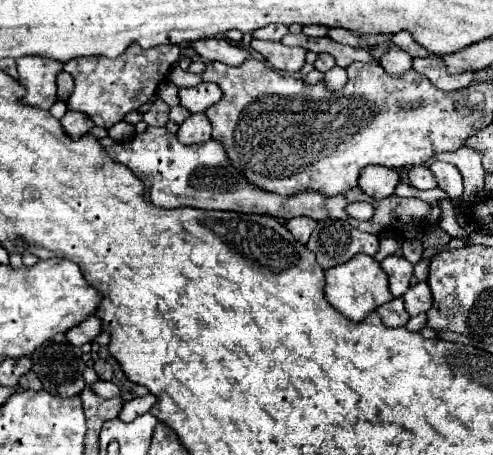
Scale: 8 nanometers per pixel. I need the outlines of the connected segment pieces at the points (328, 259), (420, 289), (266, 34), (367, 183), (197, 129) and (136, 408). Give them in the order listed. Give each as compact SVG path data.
M320 220L314 228L306 248L316 256L318 264L328 270L348 262L356 254L374 256L378 252L378 238L368 232L344 226L342 220Z
M418 282L414 286L408 288L408 292L402 296L404 298L404 304L406 304L406 310L410 316L416 316L416 314L422 314L422 312L428 312L434 304L434 298L432 298L432 292L428 288L426 282Z
M270 24L266 28L256 30L252 36L254 38L264 38L264 40L282 40L282 36L288 34L288 26L284 24Z
M368 166L360 172L358 186L372 198L388 198L398 184L398 172L384 166Z
M190 114L180 124L178 140L182 144L200 144L200 142L206 142L206 140L212 138L212 136L208 136L208 128L212 128L212 126L210 126L210 122L206 120L204 114Z
M146 394L142 398L134 398L134 400L126 402L122 412L120 412L120 420L122 422L132 422L134 418L142 416L144 412L148 412L154 406L154 402L156 402L156 398L152 394Z

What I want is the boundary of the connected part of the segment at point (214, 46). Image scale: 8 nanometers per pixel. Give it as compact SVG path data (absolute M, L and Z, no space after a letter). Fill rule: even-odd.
M208 38L208 40L196 40L190 44L204 60L224 62L228 66L240 66L244 60L250 58L250 52L244 48L238 48L226 40Z

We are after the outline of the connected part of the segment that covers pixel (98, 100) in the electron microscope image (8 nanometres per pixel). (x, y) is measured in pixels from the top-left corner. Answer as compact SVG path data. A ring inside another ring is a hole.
M132 44L116 60L104 56L70 60L64 64L64 72L72 74L74 78L74 92L68 100L68 108L88 114L96 126L108 130L116 122L120 122L128 112L140 110L156 94L160 80L164 80L170 74L178 58L180 58L178 46L156 46L144 50L138 44Z

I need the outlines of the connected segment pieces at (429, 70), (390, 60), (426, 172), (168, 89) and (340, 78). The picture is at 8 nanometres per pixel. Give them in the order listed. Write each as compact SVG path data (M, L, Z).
M430 54L428 58L416 58L414 60L414 70L424 74L438 90L444 92L452 92L452 90L460 90L460 88L468 88L472 82L472 72L462 72L462 74L448 74L444 68L444 62Z
M394 48L394 50L386 50L380 58L380 66L388 72L388 74L404 74L406 70L412 68L412 56L406 54L404 50L400 48Z
M416 166L408 172L408 178L410 178L410 184L418 190L430 190L430 188L436 188L438 182L432 174L432 170L428 166Z
M164 82L158 90L158 96L168 104L168 106L178 106L178 86L172 82Z
M334 66L332 70L326 72L324 80L326 80L326 84L328 84L332 90L338 90L338 88L342 88L342 84L346 82L346 70L340 68L340 66Z

